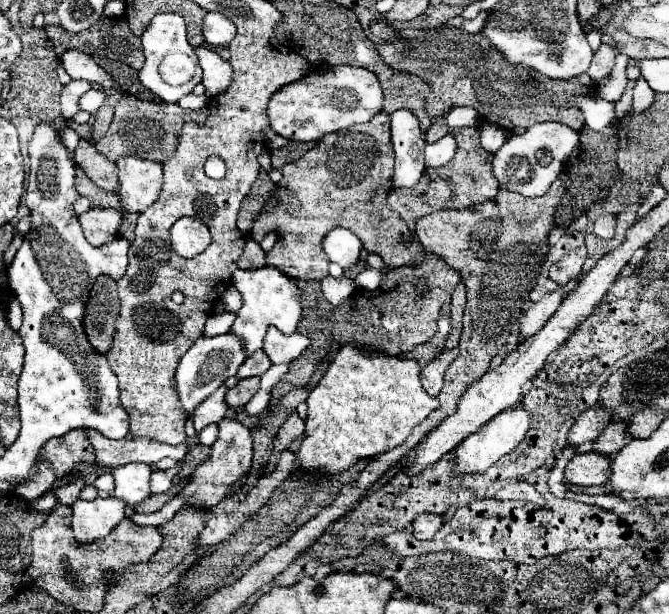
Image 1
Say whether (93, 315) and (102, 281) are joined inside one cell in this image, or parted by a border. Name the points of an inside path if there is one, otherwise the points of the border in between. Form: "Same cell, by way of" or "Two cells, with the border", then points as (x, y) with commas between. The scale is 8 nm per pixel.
Same cell, by way of (96, 298)

